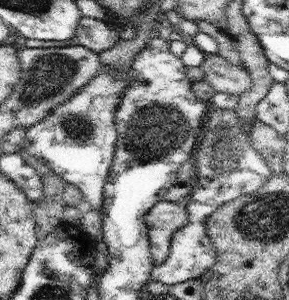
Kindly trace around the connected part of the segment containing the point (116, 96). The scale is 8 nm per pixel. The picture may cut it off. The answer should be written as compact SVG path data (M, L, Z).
M102 64L99 75L71 99L58 105L47 117L25 132L22 151L43 159L45 164L69 184L83 192L91 210L101 214L103 189L117 147L115 112L130 84L130 69L110 69Z

